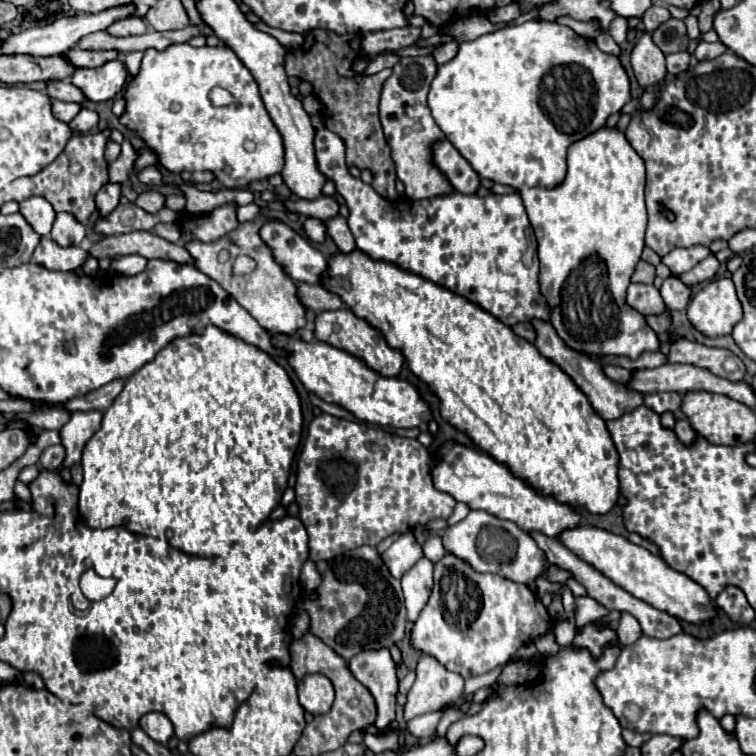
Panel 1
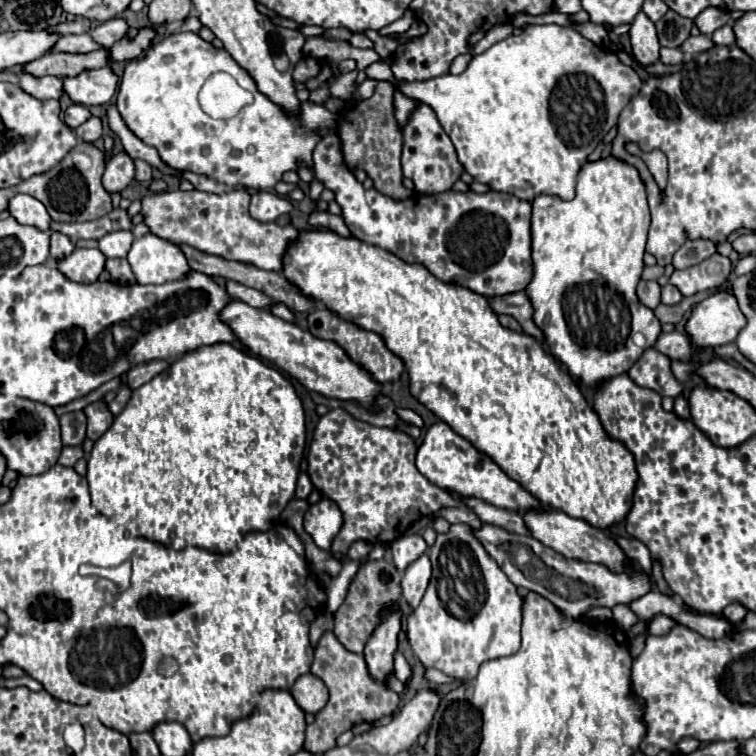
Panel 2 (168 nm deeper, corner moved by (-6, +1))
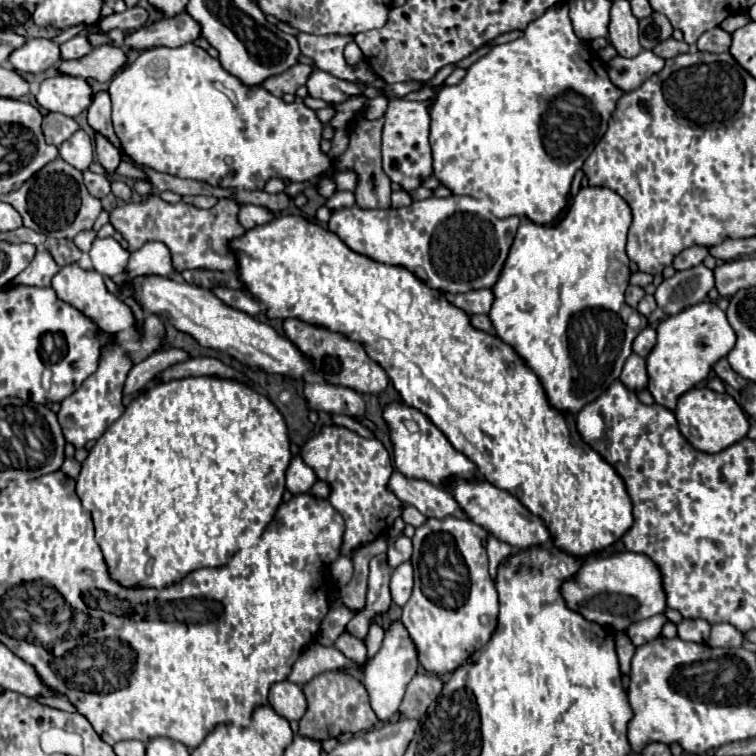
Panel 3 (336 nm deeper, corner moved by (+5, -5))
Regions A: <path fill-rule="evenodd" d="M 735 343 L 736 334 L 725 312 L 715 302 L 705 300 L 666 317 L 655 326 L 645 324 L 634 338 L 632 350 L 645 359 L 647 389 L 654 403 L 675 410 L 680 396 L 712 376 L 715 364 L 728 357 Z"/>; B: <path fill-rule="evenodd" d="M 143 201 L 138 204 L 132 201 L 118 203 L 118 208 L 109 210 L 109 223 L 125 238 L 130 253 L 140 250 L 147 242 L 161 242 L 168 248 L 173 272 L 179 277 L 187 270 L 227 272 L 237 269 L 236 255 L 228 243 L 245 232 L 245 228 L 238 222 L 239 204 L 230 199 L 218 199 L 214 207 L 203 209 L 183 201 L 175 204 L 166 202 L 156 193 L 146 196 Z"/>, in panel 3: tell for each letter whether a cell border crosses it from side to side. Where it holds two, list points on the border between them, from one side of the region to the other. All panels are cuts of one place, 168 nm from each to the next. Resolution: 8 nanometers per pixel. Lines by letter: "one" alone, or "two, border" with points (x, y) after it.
A: two, border (655, 326), (655, 342), (645, 359)
B: one

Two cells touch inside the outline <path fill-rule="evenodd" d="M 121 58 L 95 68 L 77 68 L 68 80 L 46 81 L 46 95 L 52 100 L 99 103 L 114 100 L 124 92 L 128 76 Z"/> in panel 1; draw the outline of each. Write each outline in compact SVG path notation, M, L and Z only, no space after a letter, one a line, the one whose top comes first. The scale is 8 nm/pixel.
M117 58L101 67L77 68L69 80L83 92L86 102L99 103L114 100L117 94L124 92L127 73L124 62Z
M51 80L46 81L46 95L52 100L74 102L82 104L86 102L83 92L72 85L70 80Z

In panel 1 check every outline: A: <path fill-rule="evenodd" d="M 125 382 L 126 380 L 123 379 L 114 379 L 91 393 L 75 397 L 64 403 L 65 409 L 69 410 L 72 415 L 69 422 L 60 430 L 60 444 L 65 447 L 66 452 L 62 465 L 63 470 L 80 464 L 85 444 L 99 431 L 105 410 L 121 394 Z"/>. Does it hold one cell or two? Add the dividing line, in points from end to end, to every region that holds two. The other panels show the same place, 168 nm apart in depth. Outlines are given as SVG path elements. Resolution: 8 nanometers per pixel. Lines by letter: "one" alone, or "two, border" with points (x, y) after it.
A: two, border (103, 412), (101, 410), (75, 410), (71, 413)

